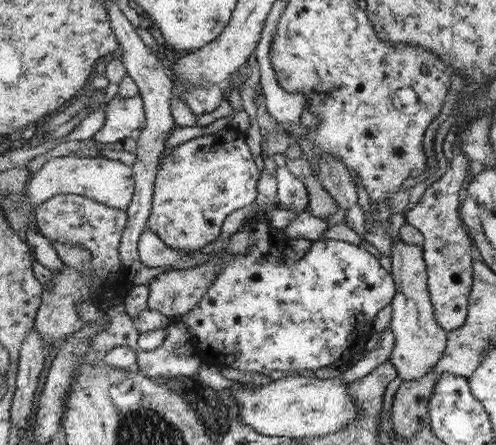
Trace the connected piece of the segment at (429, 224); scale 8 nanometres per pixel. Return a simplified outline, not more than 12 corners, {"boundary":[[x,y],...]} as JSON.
{"boundary":[[468,157],[401,216],[424,236],[446,333],[466,323],[474,242],[460,218]]}

